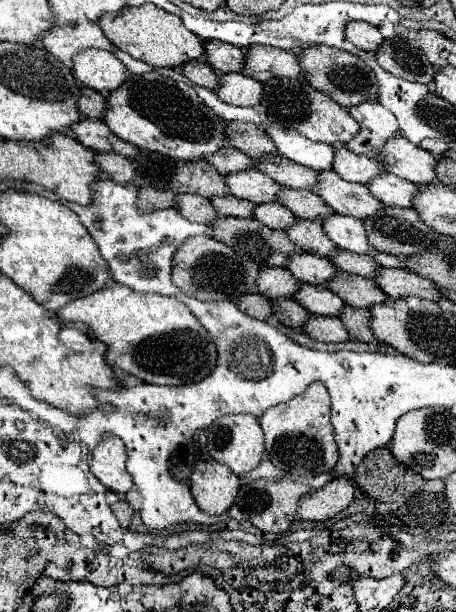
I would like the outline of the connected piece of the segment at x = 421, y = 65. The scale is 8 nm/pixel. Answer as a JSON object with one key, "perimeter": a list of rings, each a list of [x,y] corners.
{"perimeter":[[[395,36],[395,38],[383,40],[383,44],[375,52],[375,56],[377,56],[377,64],[383,70],[387,70],[399,78],[427,84],[435,76],[435,70],[429,64],[429,60],[425,58],[423,50],[411,38]]]}

